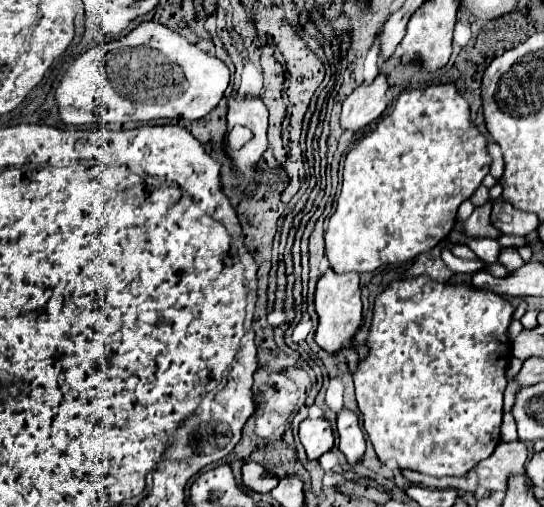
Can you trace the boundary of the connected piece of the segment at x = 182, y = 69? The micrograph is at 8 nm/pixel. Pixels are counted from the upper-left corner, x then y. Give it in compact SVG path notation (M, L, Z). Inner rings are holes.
M154 21L138 25L122 39L98 45L82 53L66 71L56 101L67 125L98 123L113 130L128 121L206 117L228 87L228 67L214 55L198 49L180 33Z

